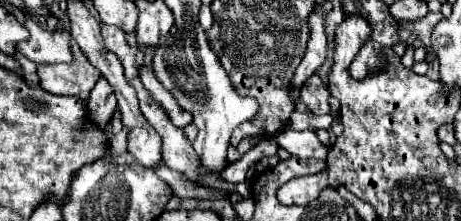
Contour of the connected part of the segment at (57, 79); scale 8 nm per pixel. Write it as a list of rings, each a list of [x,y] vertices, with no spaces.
[[[71,40],[71,52],[71,64],[41,64],[37,68],[37,76],[41,88],[45,88],[49,94],[69,94],[87,100],[91,88],[99,80],[99,70],[91,66],[75,40]]]

